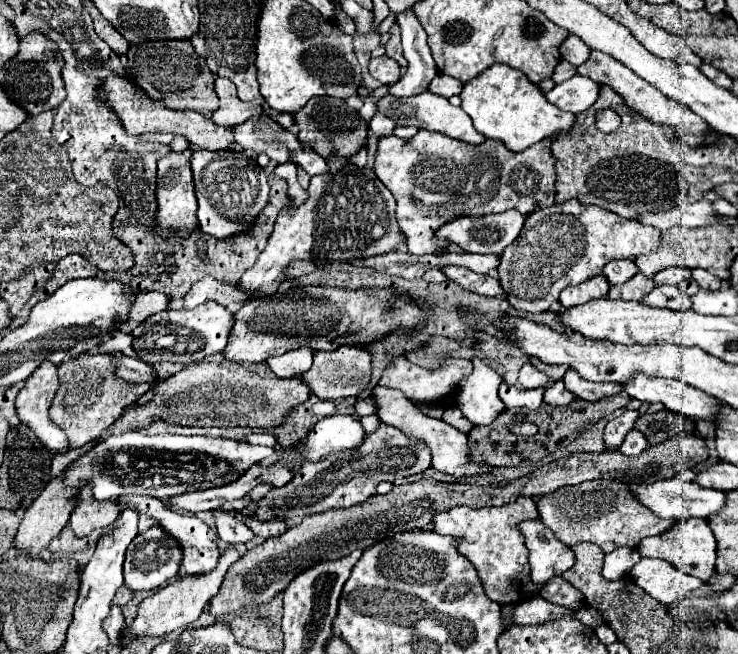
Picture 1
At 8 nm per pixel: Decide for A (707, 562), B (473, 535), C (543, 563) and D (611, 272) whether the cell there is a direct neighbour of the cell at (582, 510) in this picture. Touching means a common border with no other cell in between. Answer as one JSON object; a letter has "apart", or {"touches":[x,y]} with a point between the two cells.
{"A":{"touches":[655,534]},"B":{"touches":[537,510]},"C":{"touches":[554,533]},"D":"apart"}

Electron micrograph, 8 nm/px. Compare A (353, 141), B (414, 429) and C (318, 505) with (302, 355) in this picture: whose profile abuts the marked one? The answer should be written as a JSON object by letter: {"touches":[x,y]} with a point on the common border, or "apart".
{"A":"apart","B":"apart","C":"apart"}

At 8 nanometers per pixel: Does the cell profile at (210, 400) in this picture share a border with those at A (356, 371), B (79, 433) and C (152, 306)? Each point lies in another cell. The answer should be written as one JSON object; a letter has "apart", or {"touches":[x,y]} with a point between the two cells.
{"A":{"touches":[306,384]},"B":{"touches":[116,420]},"C":"apart"}

